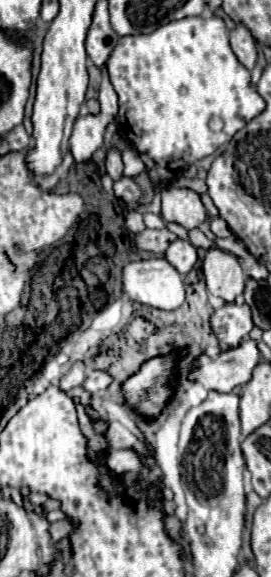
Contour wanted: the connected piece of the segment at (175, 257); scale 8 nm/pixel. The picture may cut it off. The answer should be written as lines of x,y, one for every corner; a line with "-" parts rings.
177,239
177,241
173,241
173,243
169,245
169,249
165,251
165,259
167,259
181,275
187,275
187,273
193,269
195,261
197,261
197,249
195,249
189,241

